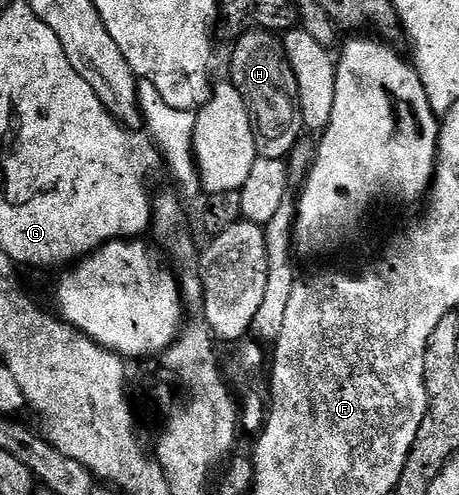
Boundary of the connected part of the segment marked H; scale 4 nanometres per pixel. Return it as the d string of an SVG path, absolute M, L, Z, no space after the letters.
M252 28L238 37L235 49L231 52L230 83L245 98L245 106L251 109L251 129L255 135L255 151L265 158L278 160L290 157L296 144L300 143L301 134L304 135L303 110L299 102L299 83L293 74L293 66L287 61L287 49L284 41L274 32L265 28Z

